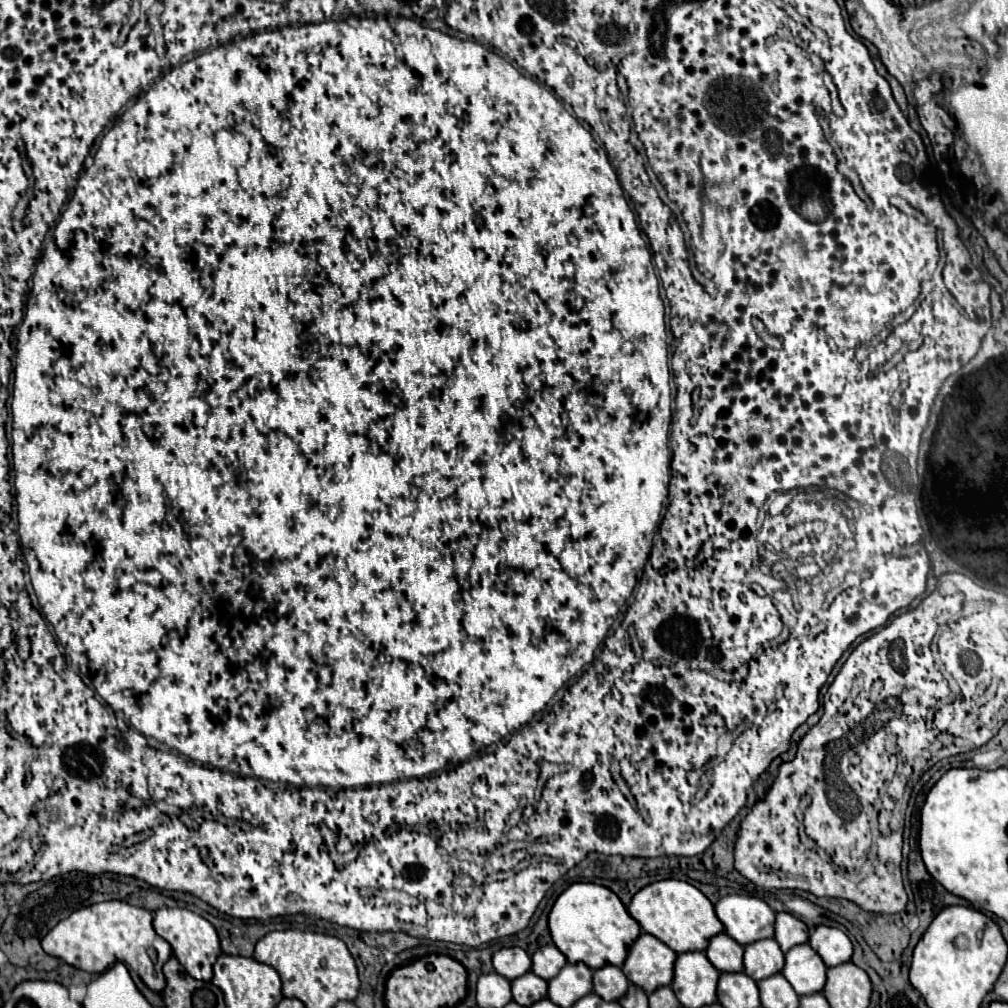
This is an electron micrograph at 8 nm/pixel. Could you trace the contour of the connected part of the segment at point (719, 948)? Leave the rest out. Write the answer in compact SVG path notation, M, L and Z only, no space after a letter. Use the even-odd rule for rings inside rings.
M727 933L715 935L705 955L719 971L743 971L743 947Z

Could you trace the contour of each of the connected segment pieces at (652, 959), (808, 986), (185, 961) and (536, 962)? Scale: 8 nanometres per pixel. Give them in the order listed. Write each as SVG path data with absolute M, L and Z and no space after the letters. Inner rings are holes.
M641 933L629 949L627 961L621 969L631 983L641 987L645 993L653 993L659 987L671 985L675 959L677 953L663 941L649 933Z
M807 943L795 945L785 953L783 975L799 995L823 991L827 979L825 971L825 963L821 957L817 957L817 953L813 953L813 947Z
M157 909L153 915L153 927L155 931L169 941L173 947L173 955L181 961L181 965L187 969L187 973L195 979L201 981L211 981L213 977L213 963L221 955L221 945L219 945L219 935L215 927L203 919L201 915L189 911L189 909Z
M549 943L549 945L541 947L533 955L533 967L531 967L531 971L535 975L539 975L541 979L549 981L549 979L553 979L563 969L565 963L567 963L567 957L553 943Z

